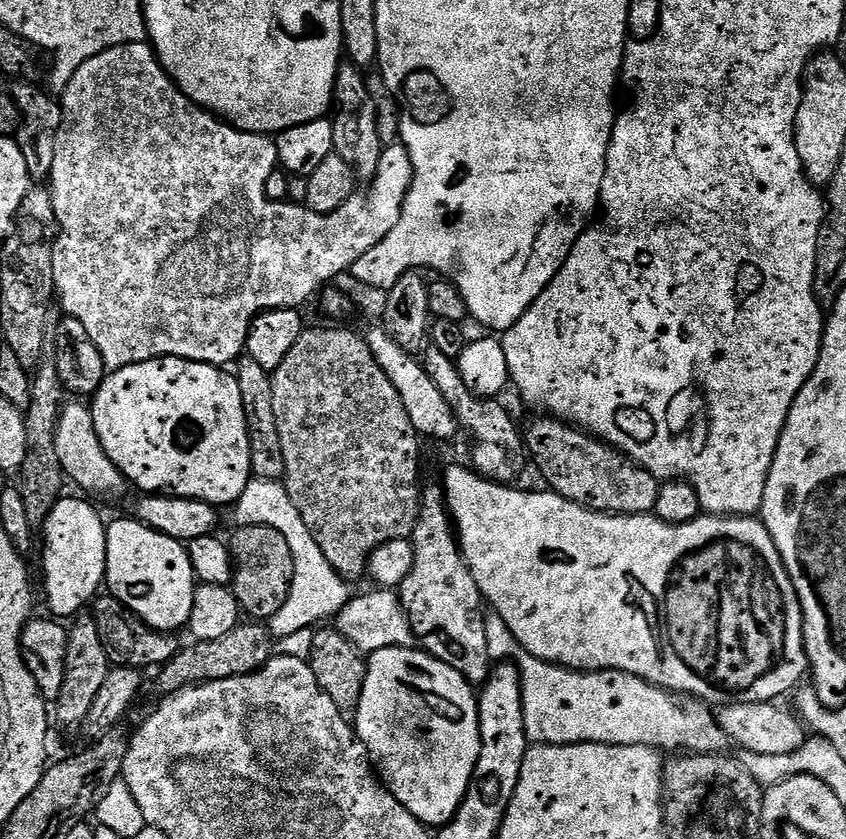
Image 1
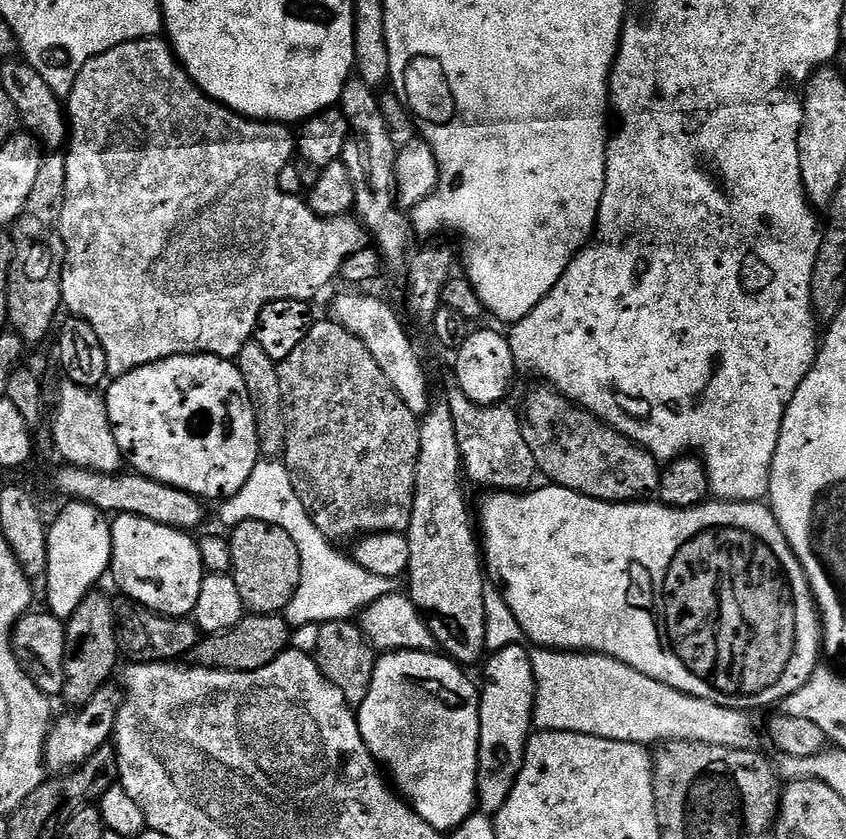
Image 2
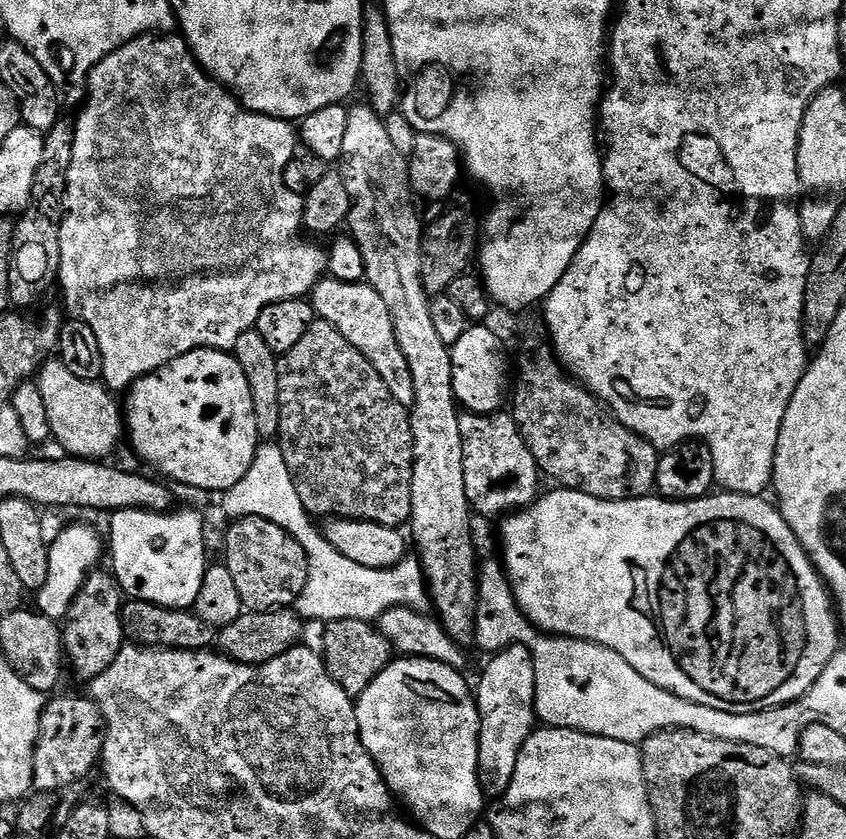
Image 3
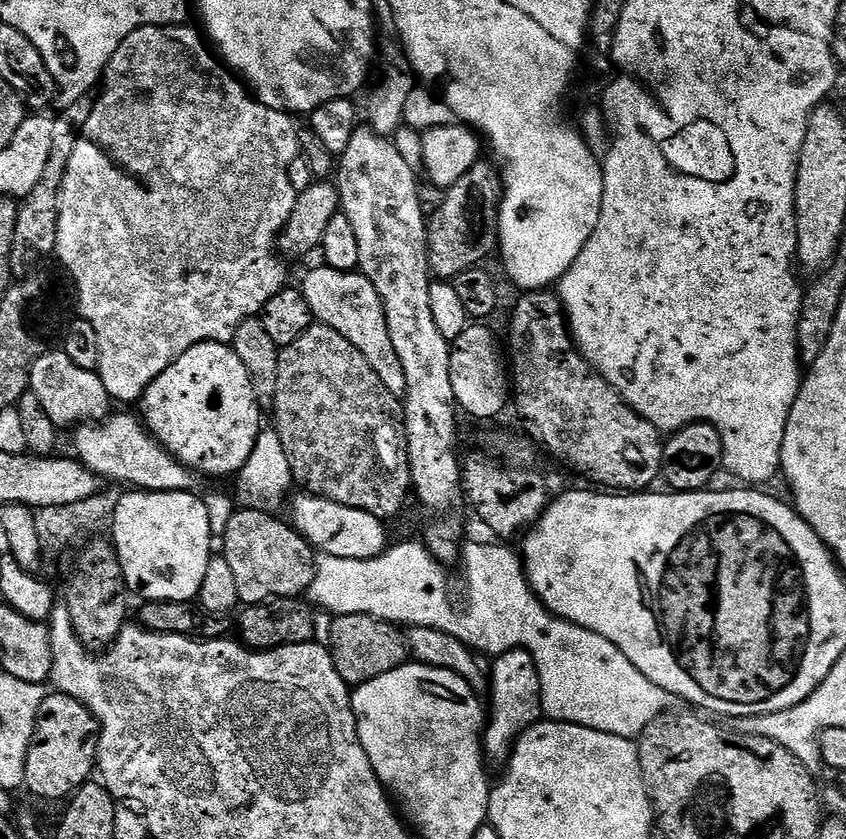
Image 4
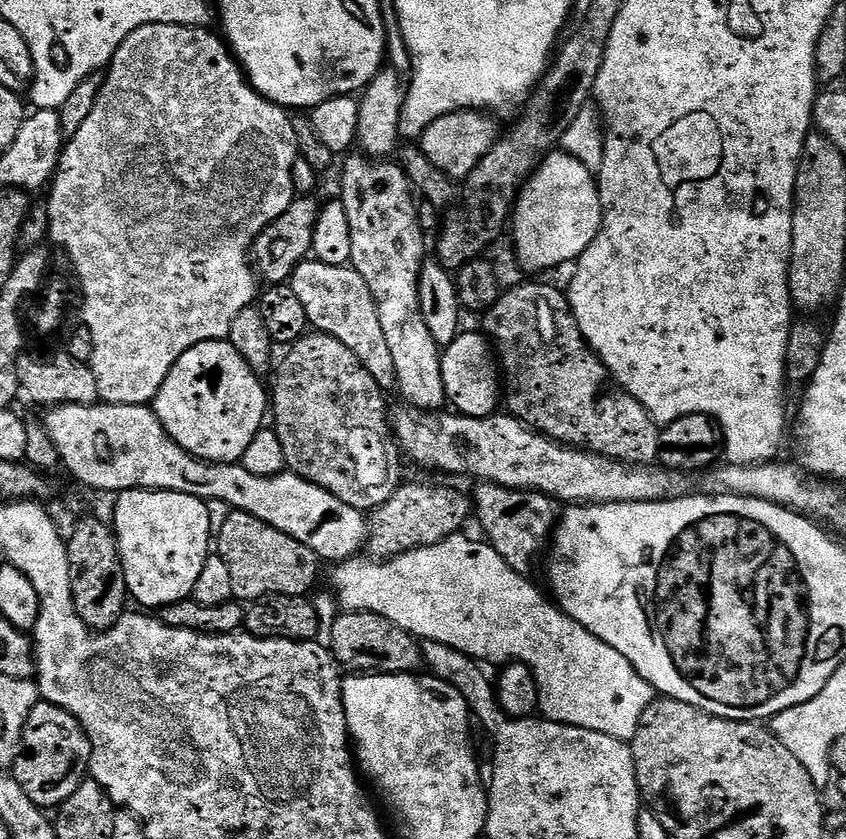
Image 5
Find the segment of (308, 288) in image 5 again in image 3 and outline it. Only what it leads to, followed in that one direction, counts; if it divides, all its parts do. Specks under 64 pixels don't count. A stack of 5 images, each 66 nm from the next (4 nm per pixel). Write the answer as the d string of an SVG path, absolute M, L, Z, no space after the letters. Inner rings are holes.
M325 278L317 282L312 289L310 303L319 319L330 322L330 326L334 326L334 330L338 330L338 334L342 334L342 338L346 338L346 342L357 348L370 362L370 366L378 370L382 382L386 382L386 390L390 390L390 394L394 394L394 398L398 398L398 402L402 402L404 408L411 409L410 366L398 346L394 322L390 322L390 310L386 310L382 294L378 294L378 290L374 290L366 282L355 284Z

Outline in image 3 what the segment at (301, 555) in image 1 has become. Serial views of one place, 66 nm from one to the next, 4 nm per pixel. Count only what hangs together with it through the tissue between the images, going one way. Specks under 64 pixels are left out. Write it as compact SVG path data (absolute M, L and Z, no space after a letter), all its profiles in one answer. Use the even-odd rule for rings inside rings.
M272 442L261 443L256 457L242 482L229 492L223 493L224 512L232 520L243 516L266 518L282 526L306 550L308 577L302 594L296 599L295 610L304 620L355 620L379 621L381 614L391 608L415 608L417 612L428 612L430 597L424 571L416 558L405 558L393 568L371 568L358 566L350 558L342 558L330 542L324 540L323 531L315 528L313 517L309 516L298 498L298 490L292 481L286 458L279 446Z

